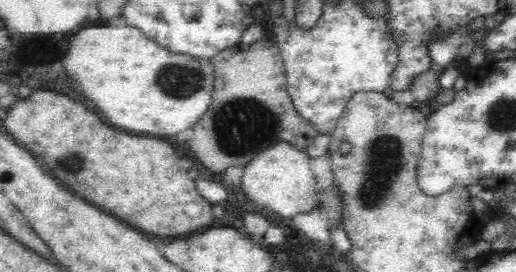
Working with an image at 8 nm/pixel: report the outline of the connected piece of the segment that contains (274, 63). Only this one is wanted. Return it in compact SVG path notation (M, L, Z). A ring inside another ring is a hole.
M264 36L254 44L238 44L234 48L222 50L218 56L210 60L214 72L216 72L216 86L212 92L212 102L208 106L208 112L198 120L198 124L192 128L194 136L190 138L192 152L200 158L200 162L212 170L222 172L228 166L246 166L260 150L268 150L276 146L276 142L292 144L298 150L306 150L312 144L312 138L318 136L318 132L300 118L296 106L292 104L292 98L288 94L288 68L282 58L282 50L278 42L272 36Z

